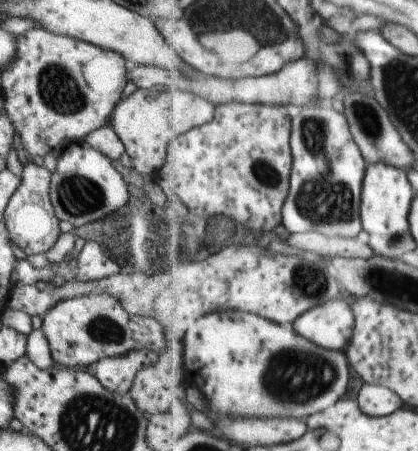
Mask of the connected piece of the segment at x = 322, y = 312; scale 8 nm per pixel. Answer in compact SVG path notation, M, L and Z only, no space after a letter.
M336 298L304 312L293 323L293 328L322 347L342 351L348 347L354 335L355 313L344 298Z

